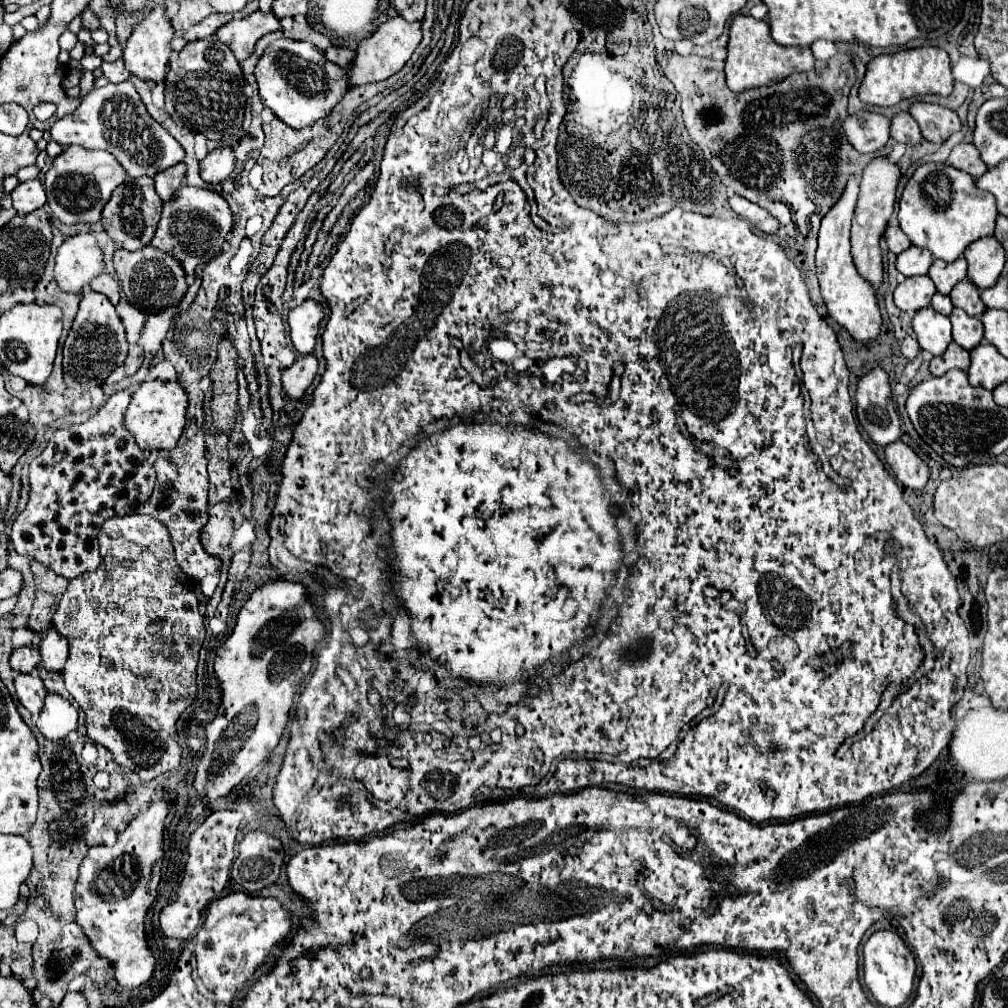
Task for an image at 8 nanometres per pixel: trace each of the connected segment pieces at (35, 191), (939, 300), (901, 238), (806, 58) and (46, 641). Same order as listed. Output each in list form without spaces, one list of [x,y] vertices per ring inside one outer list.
[[[39,178],[19,182],[15,190],[11,192],[11,200],[13,200],[13,208],[17,210],[17,214],[29,214],[37,208],[43,208],[47,202],[43,182]]]
[[[935,294],[933,300],[931,300],[931,306],[933,306],[937,312],[945,314],[945,316],[949,316],[949,312],[953,310],[953,304],[951,304],[949,296],[943,296],[943,294]]]
[[[887,226],[885,232],[883,232],[883,238],[885,238],[885,242],[887,242],[887,248],[889,248],[891,252],[895,252],[895,254],[899,254],[899,252],[903,252],[905,248],[911,246],[909,236],[907,236],[899,226]]]
[[[737,14],[729,28],[729,44],[727,44],[727,60],[725,60],[725,78],[727,86],[733,92],[745,92],[755,86],[773,84],[777,80],[787,78],[793,72],[809,72],[815,64],[815,58],[809,48],[787,48],[777,46],[769,36],[769,24],[765,20],[755,20],[753,16]]]
[[[53,626],[45,632],[41,644],[39,644],[39,652],[41,652],[41,660],[43,666],[47,670],[63,670],[65,660],[69,656],[69,642],[65,640],[65,636],[61,636]]]

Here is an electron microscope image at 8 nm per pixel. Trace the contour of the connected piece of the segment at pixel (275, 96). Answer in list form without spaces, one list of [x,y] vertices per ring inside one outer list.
[[[289,38],[275,40],[265,48],[255,66],[255,80],[263,104],[291,128],[305,128],[315,120],[325,118],[325,114],[329,114],[349,90],[345,68],[325,60],[325,54],[311,42]]]

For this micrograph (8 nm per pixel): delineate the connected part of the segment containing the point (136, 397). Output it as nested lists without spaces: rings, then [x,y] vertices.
[[[151,380],[151,382],[143,382],[131,396],[127,412],[123,416],[123,424],[135,436],[137,446],[141,450],[147,452],[163,450],[163,448],[169,450],[175,448],[179,442],[179,436],[185,426],[185,412],[187,412],[187,396],[177,382]]]

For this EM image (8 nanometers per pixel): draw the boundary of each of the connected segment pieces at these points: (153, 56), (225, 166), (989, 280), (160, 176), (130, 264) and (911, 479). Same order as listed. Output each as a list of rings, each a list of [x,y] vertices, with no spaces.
[[[155,6],[147,18],[143,18],[139,24],[135,24],[135,28],[127,40],[127,46],[123,50],[123,60],[125,60],[127,70],[133,76],[139,76],[141,80],[147,80],[147,82],[163,82],[165,80],[169,56],[173,52],[169,46],[169,42],[173,38],[173,28],[171,28],[171,22],[165,20],[163,14],[165,14],[165,8]]]
[[[215,148],[199,164],[201,164],[199,176],[209,184],[217,184],[223,182],[233,172],[235,154],[231,148]]]
[[[985,236],[975,240],[973,244],[969,244],[969,248],[965,248],[963,252],[965,260],[967,260],[967,278],[979,288],[989,288],[997,282],[1003,264],[1007,260],[1005,250],[997,244],[997,240],[993,240],[993,236]]]
[[[183,162],[167,168],[165,172],[157,172],[157,176],[153,176],[153,182],[155,182],[155,190],[161,196],[161,200],[165,200],[165,202],[171,200],[173,192],[183,184],[183,178],[185,178]]]
[[[147,246],[135,252],[117,250],[113,256],[113,266],[121,280],[121,288],[125,296],[141,312],[157,314],[161,310],[177,306],[187,292],[187,282],[185,282],[185,274],[181,272],[181,264],[177,264],[177,260],[173,260],[169,254],[157,252],[157,248]]]
[[[901,440],[885,446],[885,460],[905,488],[921,490],[927,484],[929,466]]]

